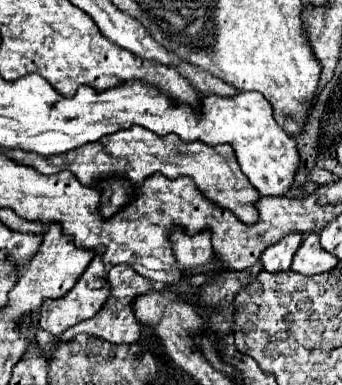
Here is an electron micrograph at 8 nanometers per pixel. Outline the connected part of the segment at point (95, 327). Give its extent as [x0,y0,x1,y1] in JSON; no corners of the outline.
[61,266,153,344]

